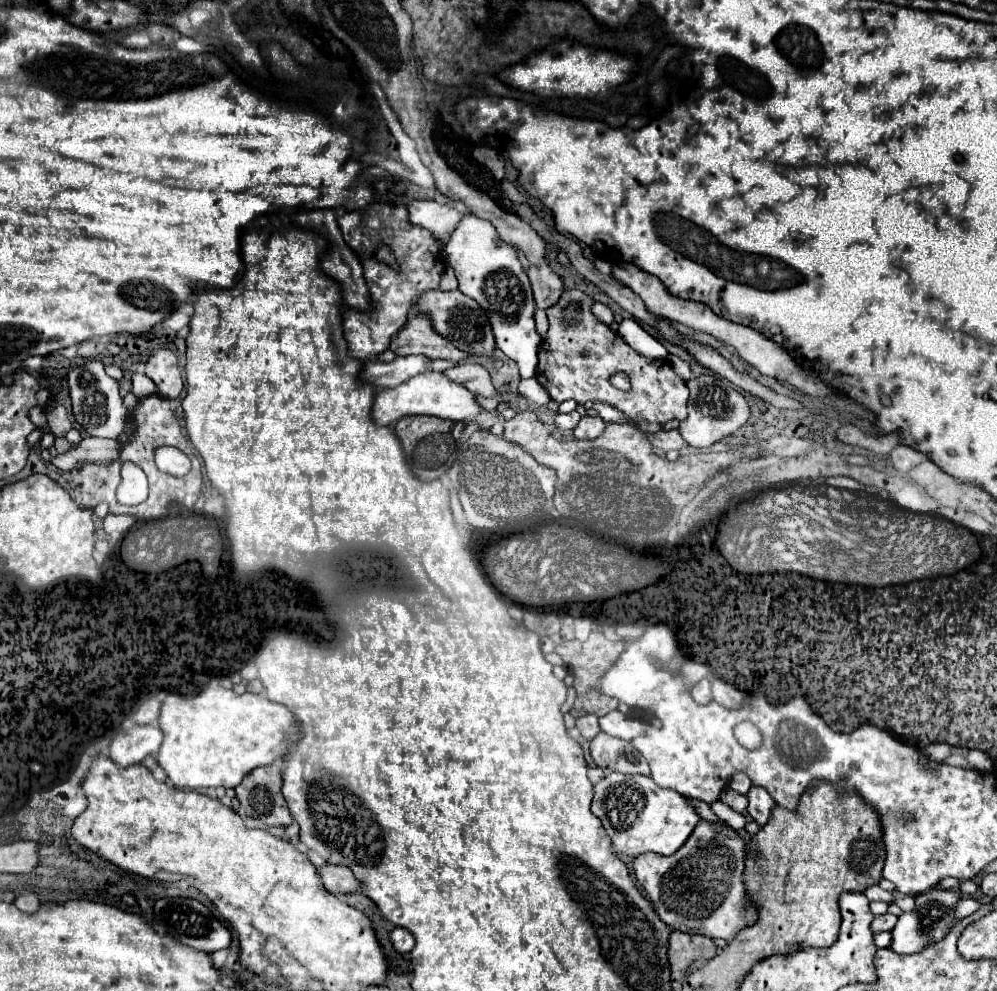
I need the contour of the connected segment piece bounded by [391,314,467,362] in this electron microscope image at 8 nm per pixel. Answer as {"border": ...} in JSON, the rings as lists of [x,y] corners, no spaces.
{"border":[[[417,314],[407,320],[407,324],[399,330],[399,334],[391,338],[391,350],[397,356],[423,354],[431,360],[445,358],[459,362],[467,358],[465,352],[457,350],[451,342],[433,332],[433,326],[425,314]]]}

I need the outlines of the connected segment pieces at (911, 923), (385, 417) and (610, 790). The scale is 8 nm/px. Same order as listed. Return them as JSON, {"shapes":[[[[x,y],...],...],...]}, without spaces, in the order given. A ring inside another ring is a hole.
{"shapes":[[[[931,888],[925,894],[915,898],[915,910],[911,914],[903,914],[899,916],[895,928],[893,928],[893,942],[891,948],[899,954],[913,954],[913,952],[921,952],[925,948],[925,944],[937,942],[941,940],[953,926],[953,908],[955,904],[961,900],[959,892],[953,890],[941,890],[941,888]]],[[[431,372],[431,374],[413,376],[411,380],[395,386],[395,388],[377,390],[375,398],[373,398],[373,406],[371,406],[371,416],[373,416],[371,420],[379,426],[393,426],[403,416],[427,414],[427,416],[461,422],[461,420],[471,420],[481,412],[483,412],[483,408],[473,400],[473,394],[467,388],[447,380],[441,372]]],[[[609,774],[595,786],[591,812],[601,818],[605,832],[613,840],[615,852],[625,856],[639,856],[643,852],[671,856],[687,842],[701,820],[693,804],[683,794],[659,788],[649,776],[623,774]]]]}

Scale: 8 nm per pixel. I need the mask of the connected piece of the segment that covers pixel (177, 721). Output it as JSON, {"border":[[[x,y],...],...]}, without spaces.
{"border":[[[205,686],[195,696],[163,696],[163,712],[159,718],[163,730],[163,744],[157,752],[157,764],[165,770],[175,788],[235,788],[253,768],[281,762],[287,748],[299,738],[297,722],[285,706],[267,700],[263,694],[235,694],[223,686]]]}

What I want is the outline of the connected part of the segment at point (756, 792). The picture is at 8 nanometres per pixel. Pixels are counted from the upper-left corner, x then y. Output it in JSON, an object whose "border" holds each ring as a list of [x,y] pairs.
{"border":[[[753,786],[751,792],[747,794],[747,798],[749,798],[749,808],[747,808],[747,812],[751,814],[751,818],[753,818],[759,826],[767,824],[767,820],[769,820],[769,816],[771,816],[771,810],[775,808],[775,800],[773,800],[767,792],[763,792],[763,788],[759,788],[759,786]]]}

